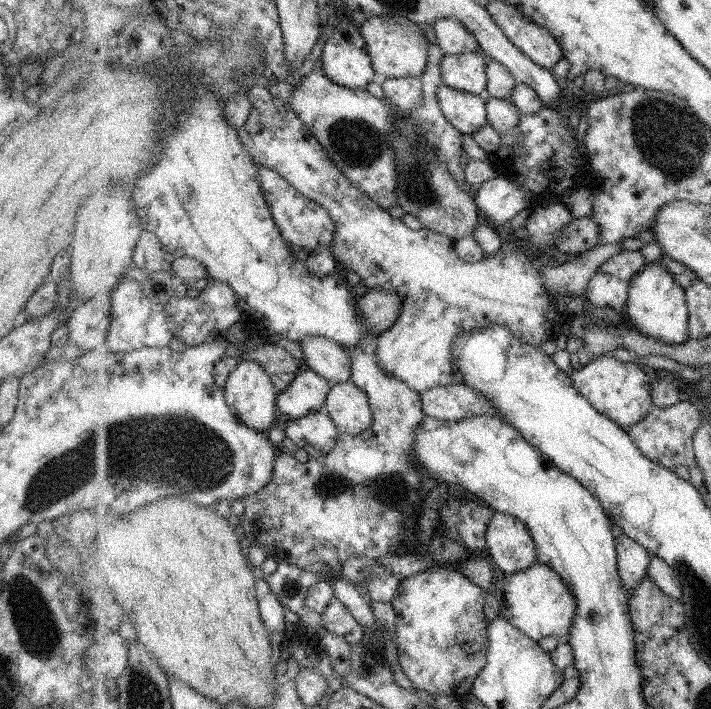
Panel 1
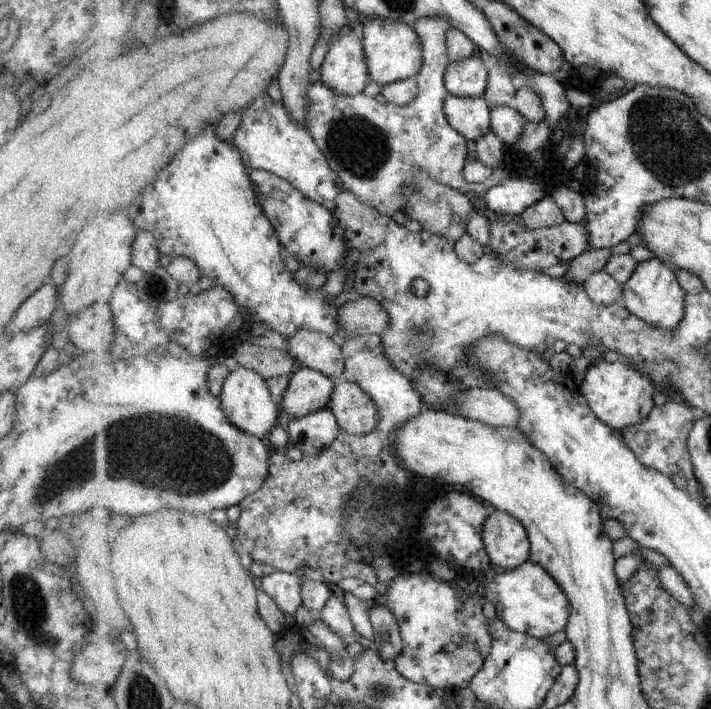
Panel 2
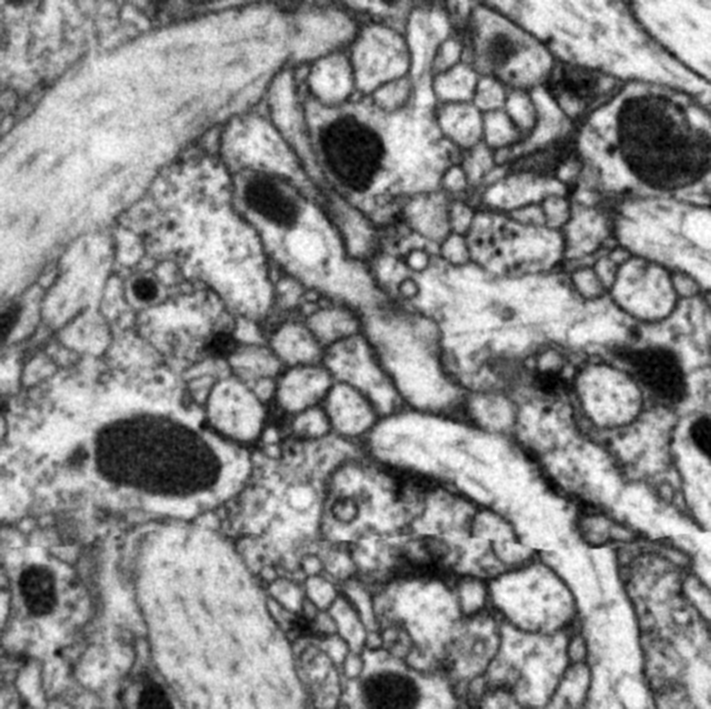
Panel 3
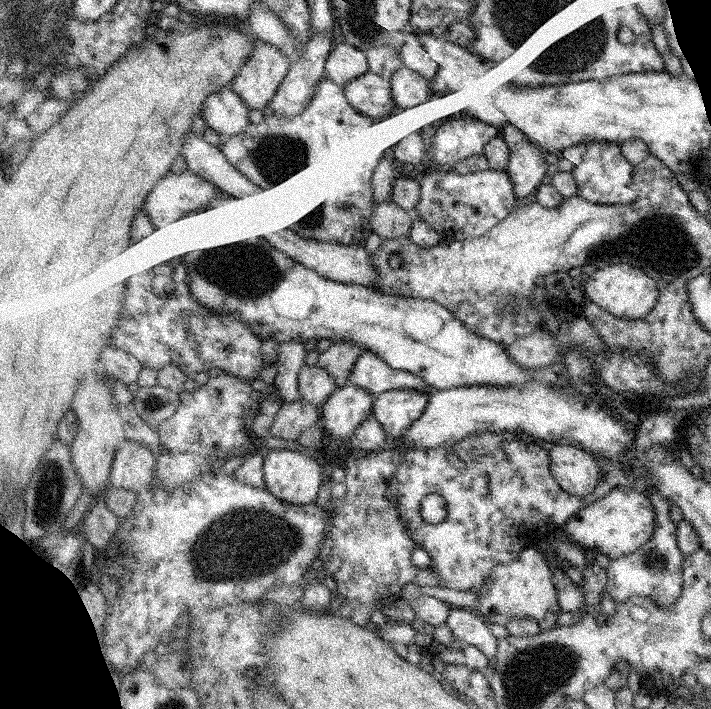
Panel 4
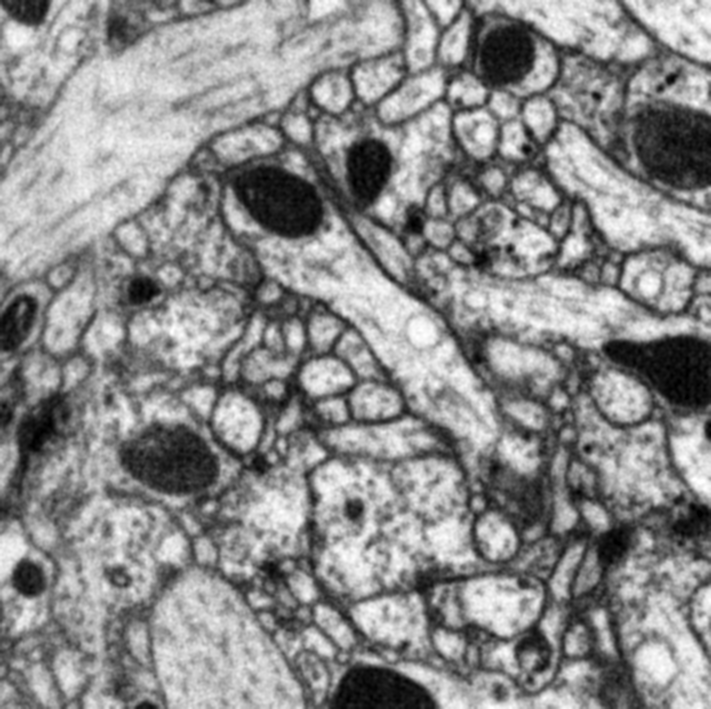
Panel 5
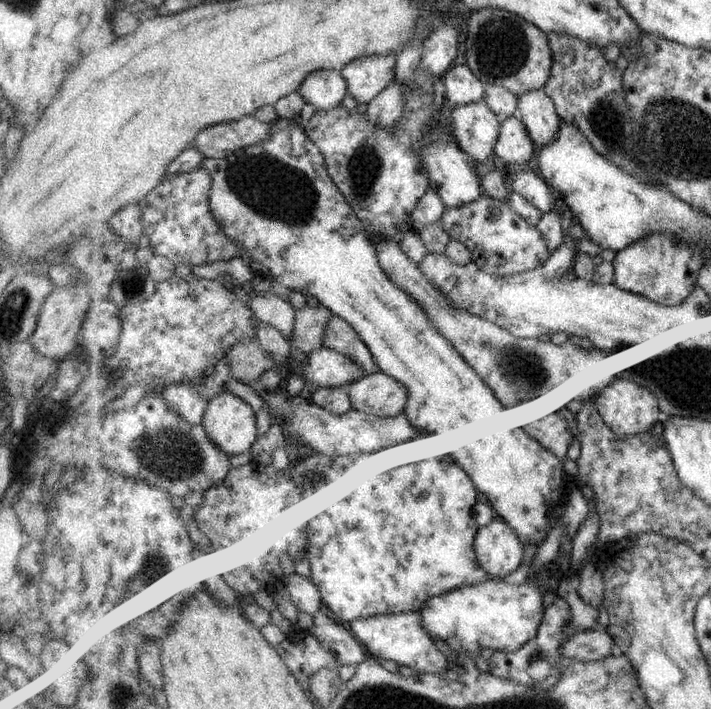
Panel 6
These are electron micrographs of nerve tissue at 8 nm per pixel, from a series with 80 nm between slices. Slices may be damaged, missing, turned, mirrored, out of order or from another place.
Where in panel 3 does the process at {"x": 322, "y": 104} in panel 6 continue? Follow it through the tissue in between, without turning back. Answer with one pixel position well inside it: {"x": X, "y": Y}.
{"x": 332, "y": 77}

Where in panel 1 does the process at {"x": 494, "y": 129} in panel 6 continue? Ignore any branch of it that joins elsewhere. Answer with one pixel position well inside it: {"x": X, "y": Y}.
{"x": 469, "y": 112}

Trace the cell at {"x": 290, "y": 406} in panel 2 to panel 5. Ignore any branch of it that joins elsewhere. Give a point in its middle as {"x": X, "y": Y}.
{"x": 323, "y": 377}

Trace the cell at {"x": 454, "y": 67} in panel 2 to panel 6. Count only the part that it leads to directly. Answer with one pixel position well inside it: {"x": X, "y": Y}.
{"x": 462, "y": 85}

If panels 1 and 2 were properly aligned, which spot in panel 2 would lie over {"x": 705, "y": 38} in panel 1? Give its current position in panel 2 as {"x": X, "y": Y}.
{"x": 705, "y": 38}

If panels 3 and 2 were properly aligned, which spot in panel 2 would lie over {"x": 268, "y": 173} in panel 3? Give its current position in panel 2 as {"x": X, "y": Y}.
{"x": 278, "y": 173}

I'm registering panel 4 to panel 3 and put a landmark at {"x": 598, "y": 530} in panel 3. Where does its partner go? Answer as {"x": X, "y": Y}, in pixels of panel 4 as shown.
{"x": 671, "y": 419}

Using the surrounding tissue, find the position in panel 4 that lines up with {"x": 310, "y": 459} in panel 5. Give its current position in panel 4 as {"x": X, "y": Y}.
{"x": 371, "y": 482}

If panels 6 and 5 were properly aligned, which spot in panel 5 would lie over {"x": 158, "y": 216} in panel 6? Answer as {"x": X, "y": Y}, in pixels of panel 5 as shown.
{"x": 163, "y": 225}

